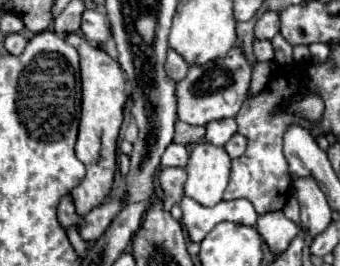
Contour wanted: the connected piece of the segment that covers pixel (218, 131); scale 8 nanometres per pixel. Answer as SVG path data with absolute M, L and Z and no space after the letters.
M225 118L221 122L209 122L205 140L215 146L225 146L225 142L237 132L237 124L233 118Z

